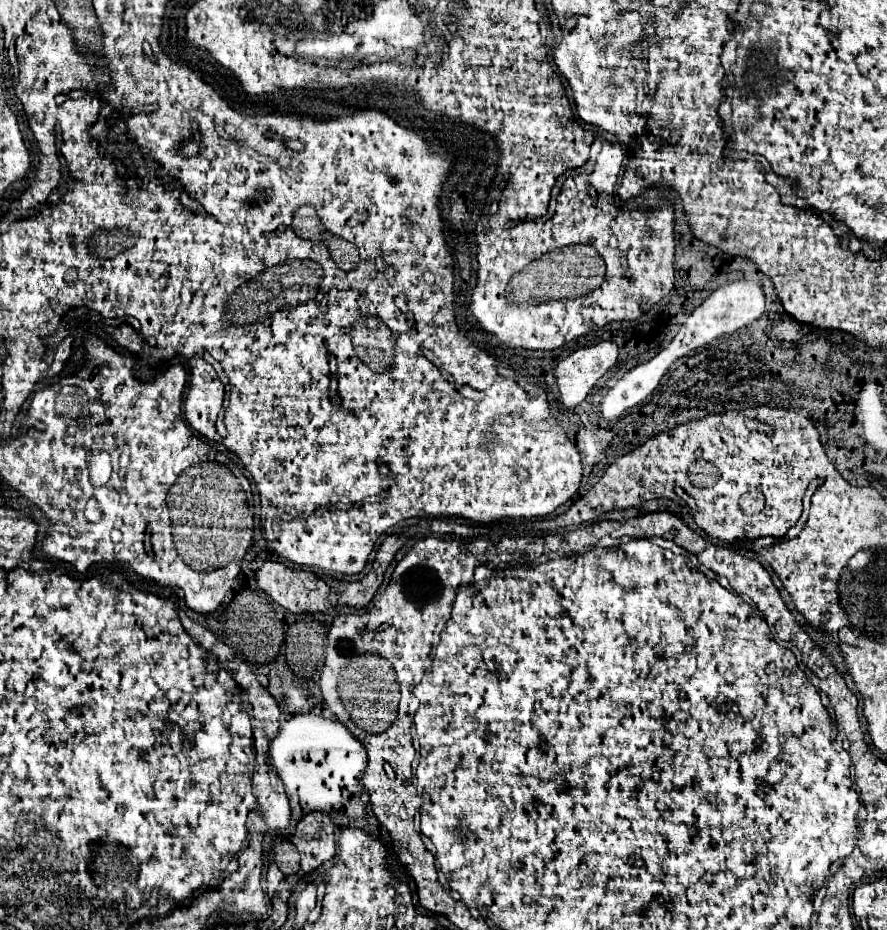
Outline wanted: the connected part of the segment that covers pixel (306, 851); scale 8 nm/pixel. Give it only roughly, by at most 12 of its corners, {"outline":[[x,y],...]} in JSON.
{"outline":[[323,811],[299,819],[289,837],[301,867],[335,855],[335,825]]}

